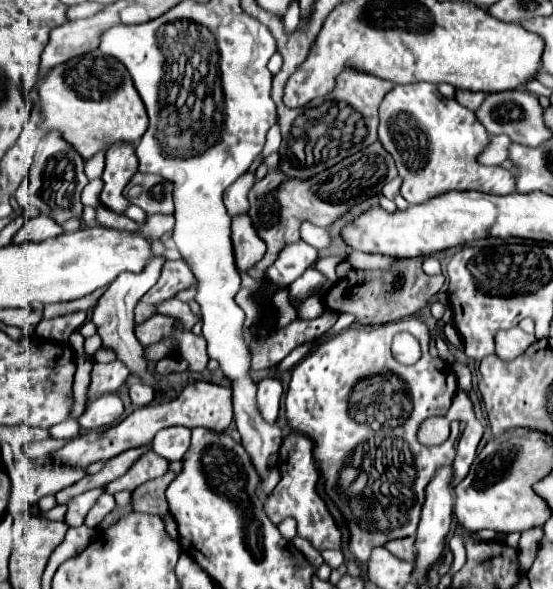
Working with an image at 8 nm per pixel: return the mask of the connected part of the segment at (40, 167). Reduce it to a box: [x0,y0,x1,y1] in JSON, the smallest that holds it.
[17,131,87,223]

